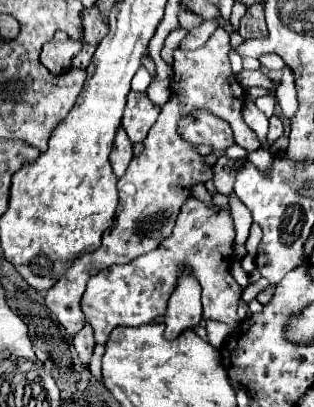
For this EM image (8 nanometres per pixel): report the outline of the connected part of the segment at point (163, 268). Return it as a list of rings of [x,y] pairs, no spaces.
[[[190,197],[178,215],[172,237],[168,237],[158,249],[126,265],[102,269],[88,281],[80,307],[94,329],[96,343],[106,345],[110,333],[116,327],[138,327],[144,323],[152,323],[158,315],[164,315],[168,299],[176,289],[178,277],[188,271],[202,287],[204,321],[212,319],[226,325],[238,325],[240,319],[236,315],[236,307],[242,289],[230,275],[232,245],[234,223],[230,213],[226,209],[222,209],[222,213],[216,213],[196,197]]]

